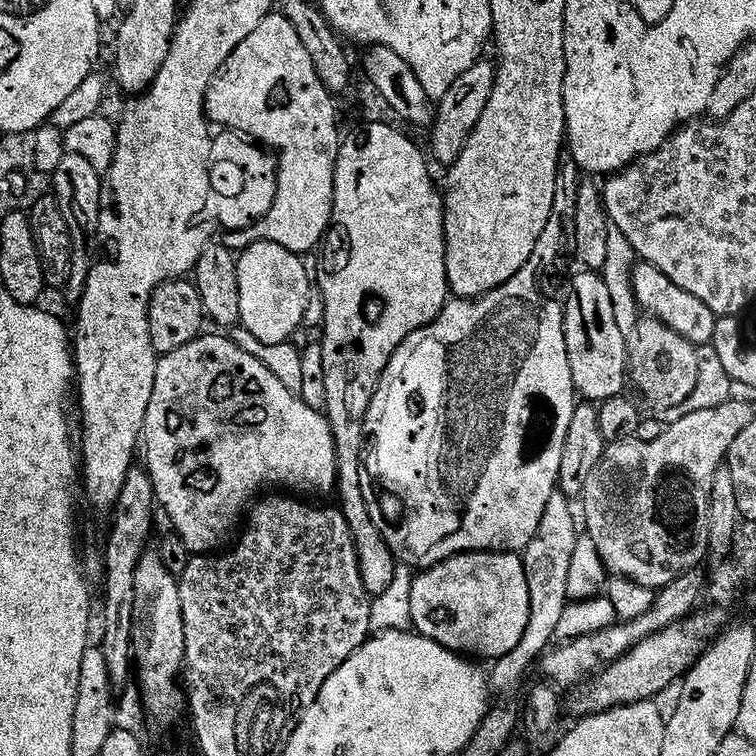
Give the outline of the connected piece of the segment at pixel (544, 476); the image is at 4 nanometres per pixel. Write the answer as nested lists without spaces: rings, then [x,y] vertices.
[[[570,154],[561,155],[559,162],[558,174],[555,178],[554,190],[554,206],[551,207],[550,219],[546,222],[546,227],[542,230],[542,235],[538,238],[538,243],[534,246],[534,253],[530,256],[530,262],[526,262],[526,266],[522,266],[522,270],[518,270],[518,274],[514,274],[514,278],[510,278],[510,282],[506,282],[502,286],[498,286],[493,292],[487,292],[485,296],[481,296],[475,300],[462,300],[459,298],[449,299],[448,303],[444,305],[440,316],[433,324],[427,324],[424,328],[414,330],[414,334],[410,334],[402,342],[402,346],[398,346],[398,350],[390,358],[388,369],[382,374],[378,390],[374,394],[374,398],[370,402],[370,410],[366,414],[366,422],[364,423],[365,437],[370,441],[366,448],[366,455],[364,457],[364,471],[367,479],[380,480],[380,484],[384,487],[383,491],[389,496],[397,496],[404,503],[404,515],[402,519],[395,525],[395,527],[388,526],[383,529],[384,540],[390,546],[390,550],[395,554],[397,561],[401,565],[407,566],[413,570],[427,570],[438,566],[442,562],[446,562],[452,556],[460,556],[464,552],[510,552],[513,554],[523,553],[524,549],[534,538],[534,534],[538,534],[538,526],[542,522],[542,514],[546,514],[546,502],[550,502],[550,498],[558,490],[559,470],[562,465],[562,450],[566,443],[566,436],[569,433],[571,418],[574,416],[575,408],[578,405],[578,393],[574,386],[574,378],[570,374],[570,358],[566,350],[566,338],[564,337],[564,304],[557,301],[554,297],[557,296],[562,286],[559,282],[559,276],[566,273],[568,268],[560,261],[564,256],[573,257],[575,255],[575,225],[574,219],[577,214],[578,190],[582,183],[582,173],[577,166],[577,162]]]

